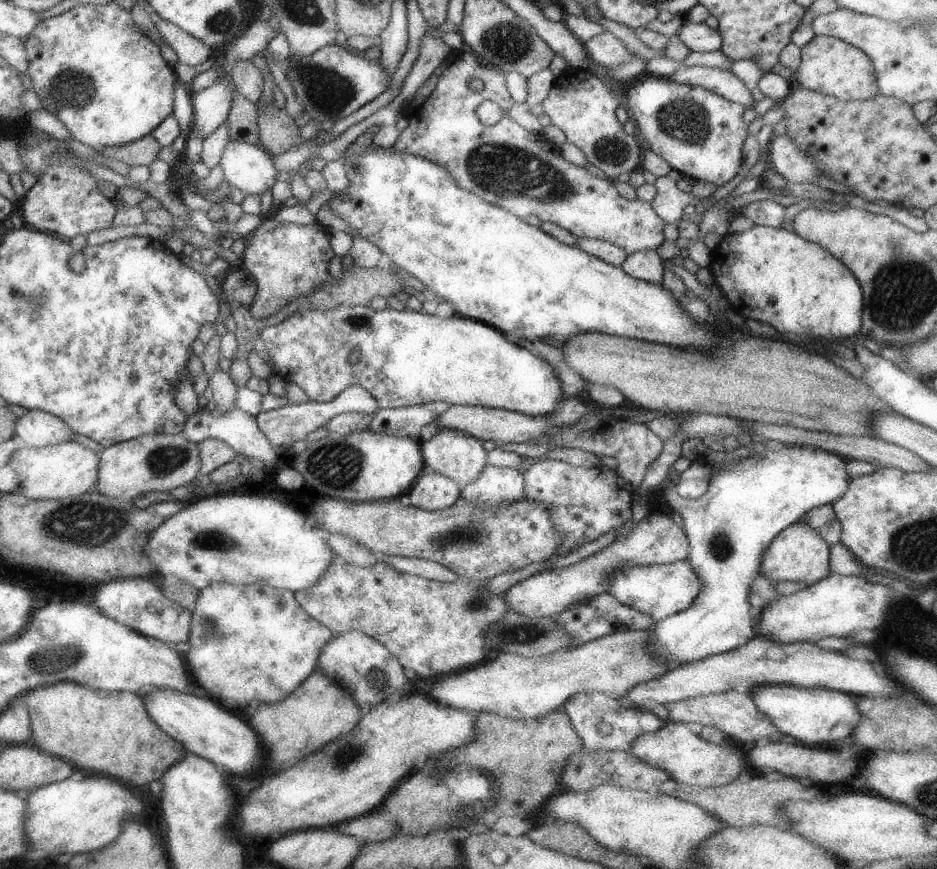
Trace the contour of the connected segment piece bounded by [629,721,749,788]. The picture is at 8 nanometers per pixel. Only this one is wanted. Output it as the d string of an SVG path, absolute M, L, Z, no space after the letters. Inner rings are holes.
M671 723L656 730L641 734L631 742L629 752L663 772L675 782L694 787L718 787L740 778L749 769L743 754L728 744L709 744L699 735L689 731L685 723ZM747 764L747 766L745 766Z

